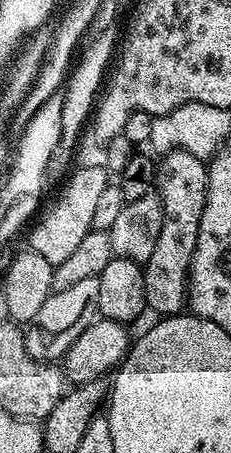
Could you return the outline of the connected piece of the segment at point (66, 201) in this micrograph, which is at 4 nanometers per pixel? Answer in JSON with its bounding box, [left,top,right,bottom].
[28,163,111,265]

